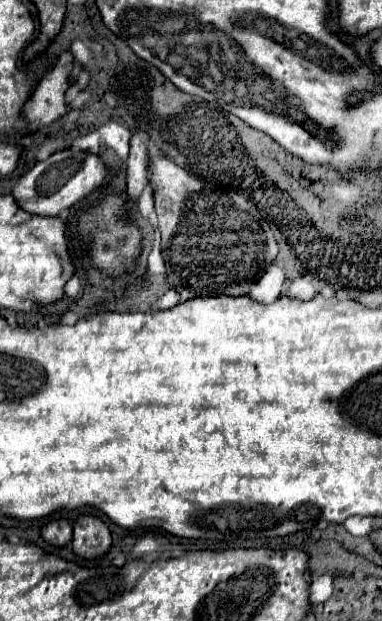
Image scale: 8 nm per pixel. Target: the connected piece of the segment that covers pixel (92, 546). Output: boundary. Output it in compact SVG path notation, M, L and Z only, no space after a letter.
M92 513L78 515L74 519L74 553L84 559L94 559L98 555L104 555L112 545L110 529L106 523Z

